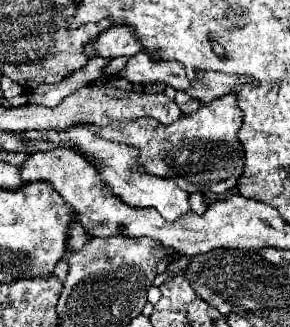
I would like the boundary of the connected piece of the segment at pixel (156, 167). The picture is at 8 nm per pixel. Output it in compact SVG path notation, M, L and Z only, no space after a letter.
M234 92L212 100L210 104L202 104L194 114L182 116L180 120L164 126L154 118L136 118L132 122L112 122L106 126L96 126L96 124L80 124L84 128L90 128L96 136L104 138L104 140L112 140L112 142L122 142L122 144L130 144L132 148L138 150L138 162L142 164L142 168L148 174L156 174L156 176L166 176L172 178L184 192L194 194L194 192L214 192L214 194L224 194L228 190L232 190L236 186L236 180L242 172L242 164L244 164L244 156L240 152L240 142L236 140L236 132L242 124L242 116L240 116L240 108L236 106L236 96Z

